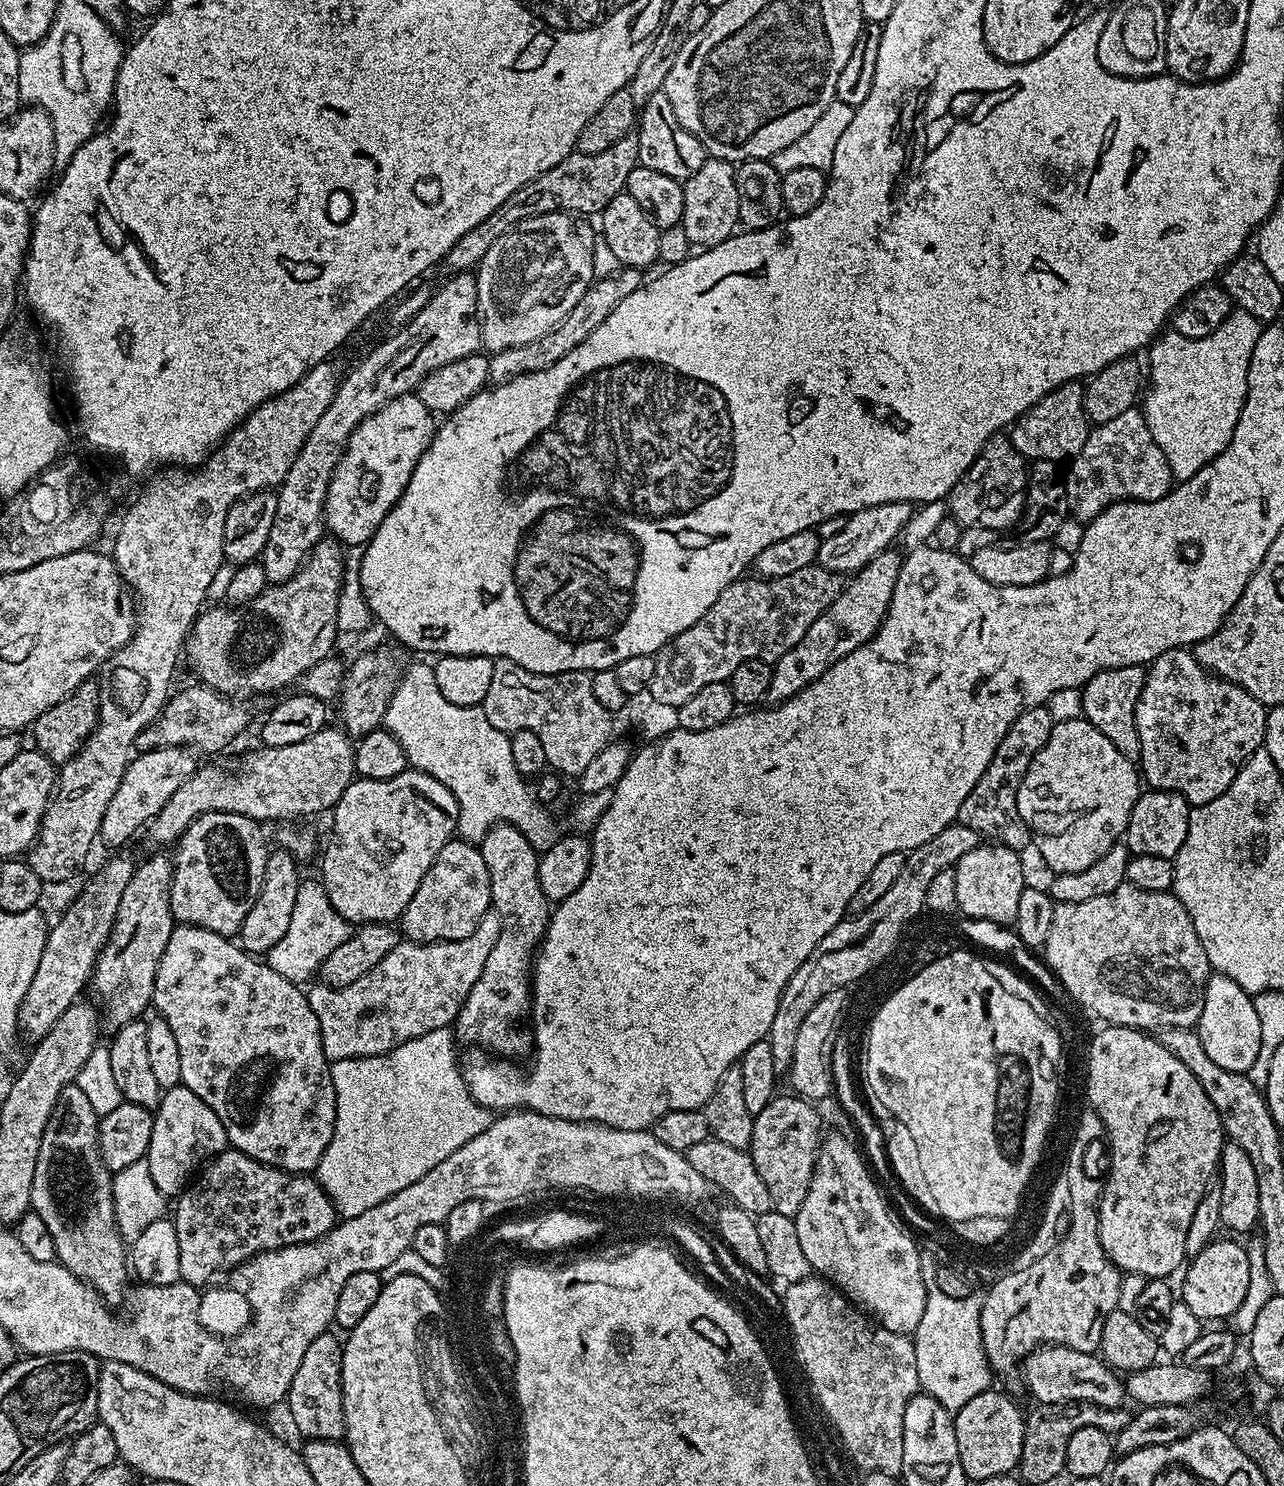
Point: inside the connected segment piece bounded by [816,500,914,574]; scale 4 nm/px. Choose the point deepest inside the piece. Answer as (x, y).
(871, 531)

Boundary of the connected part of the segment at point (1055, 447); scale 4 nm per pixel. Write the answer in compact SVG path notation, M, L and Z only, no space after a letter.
M1081 381L1064 383L1024 412L1011 427L1008 437L1013 446L1027 461L1070 462L1086 444L1092 426L1084 408L1084 389Z

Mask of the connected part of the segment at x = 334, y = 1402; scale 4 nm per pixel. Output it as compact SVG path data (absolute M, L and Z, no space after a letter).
M329 1330L318 1334L314 1342L306 1349L302 1358L302 1366L298 1366L298 1374L294 1374L294 1382L290 1382L290 1390L286 1401L286 1409L292 1415L292 1424L308 1440L345 1439L346 1414L344 1413L344 1395L342 1394L342 1354L344 1345L341 1337Z

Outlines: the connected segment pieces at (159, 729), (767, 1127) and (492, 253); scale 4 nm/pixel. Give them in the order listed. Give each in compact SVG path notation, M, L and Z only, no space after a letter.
M199 682L185 692L169 695L164 711L155 722L142 730L136 739L136 748L148 752L151 748L182 748L195 746L201 753L220 752L228 748L248 728L248 712L241 701L225 698L221 692L215 692Z
M795 1094L787 1095L777 1095L766 1110L753 1119L754 1134L750 1151L762 1182L766 1182L766 1190L770 1190L772 1211L794 1218L808 1196L812 1173L816 1170L816 1155L822 1147L822 1135L817 1105Z
M571 212L538 214L502 234L475 269L480 342L489 353L526 346L554 330L593 282L594 228Z

